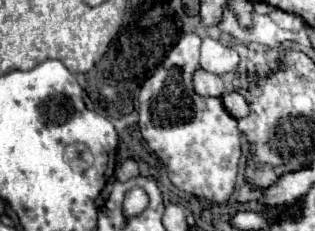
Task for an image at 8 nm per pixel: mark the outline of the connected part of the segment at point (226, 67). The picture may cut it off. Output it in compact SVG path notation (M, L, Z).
M204 38L202 46L200 46L200 68L212 74L228 74L228 72L236 72L238 70L238 54L228 48L222 46L218 40L214 38Z

